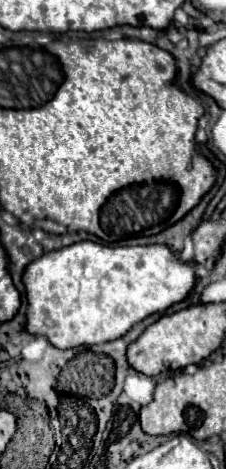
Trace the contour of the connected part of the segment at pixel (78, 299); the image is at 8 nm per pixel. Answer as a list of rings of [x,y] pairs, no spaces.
[[[84,240],[54,252],[46,252],[36,258],[24,272],[28,312],[26,328],[30,334],[48,336],[48,340],[60,348],[76,348],[84,344],[102,344],[124,336],[136,322],[148,318],[154,312],[164,312],[172,304],[186,300],[196,284],[196,262],[184,262],[178,252],[168,244],[152,246],[100,246]]]

